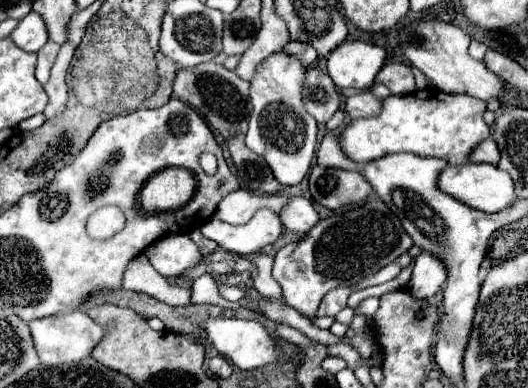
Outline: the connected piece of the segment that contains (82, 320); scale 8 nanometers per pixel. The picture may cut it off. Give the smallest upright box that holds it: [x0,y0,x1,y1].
[30,311,102,367]

